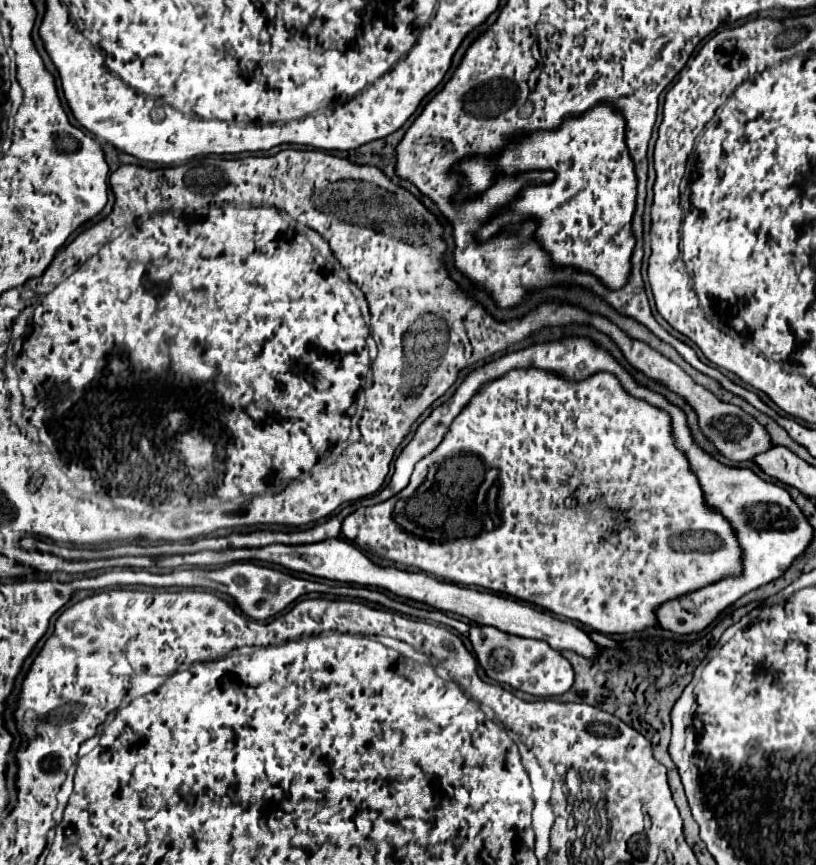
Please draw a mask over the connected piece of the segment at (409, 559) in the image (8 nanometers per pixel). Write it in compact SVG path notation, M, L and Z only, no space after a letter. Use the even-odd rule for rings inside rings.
M527 368L511 370L503 378L489 382L453 420L443 442L429 456L417 462L409 486L397 496L389 498L387 502L369 508L359 508L353 514L349 514L343 520L341 534L361 550L365 552L369 550L375 556L383 556L403 566L415 566L447 582L463 586L481 586L497 594L513 596L517 600L549 610L557 616L565 616L569 620L577 620L585 626L591 626L601 634L629 634L649 626L657 626L655 608L659 604L689 594L707 584L713 584L721 578L737 576L741 572L741 548L737 544L733 528L729 528L729 522L717 510L703 504L703 492L699 488L695 474L689 470L687 458L673 444L669 414L647 404L645 400L629 396L621 388L619 380L609 372L599 372L583 382L565 382L555 372ZM608 508L617 510L617 518L607 516ZM621 522L629 522L629 526L625 526L623 530ZM607 532L617 536L619 540L617 546L607 542Z

